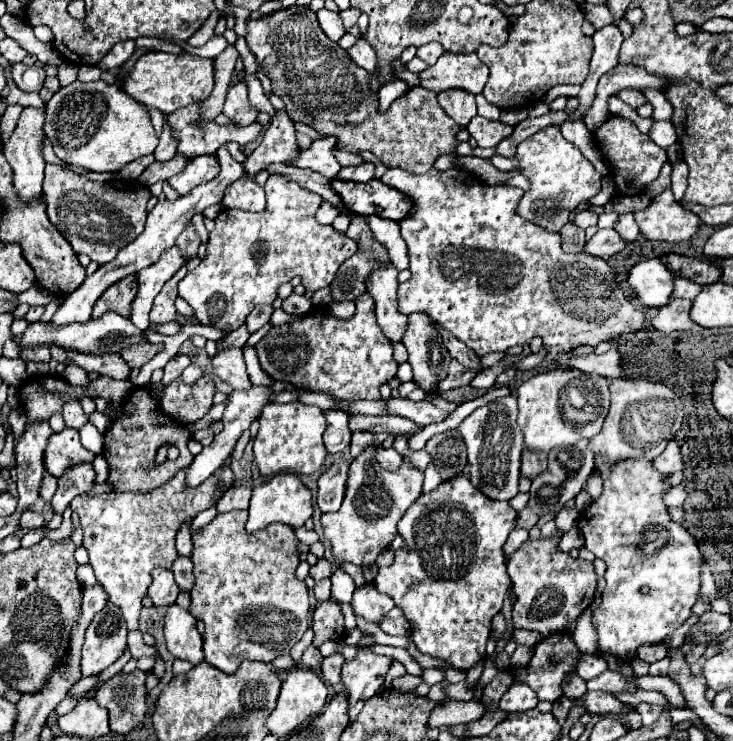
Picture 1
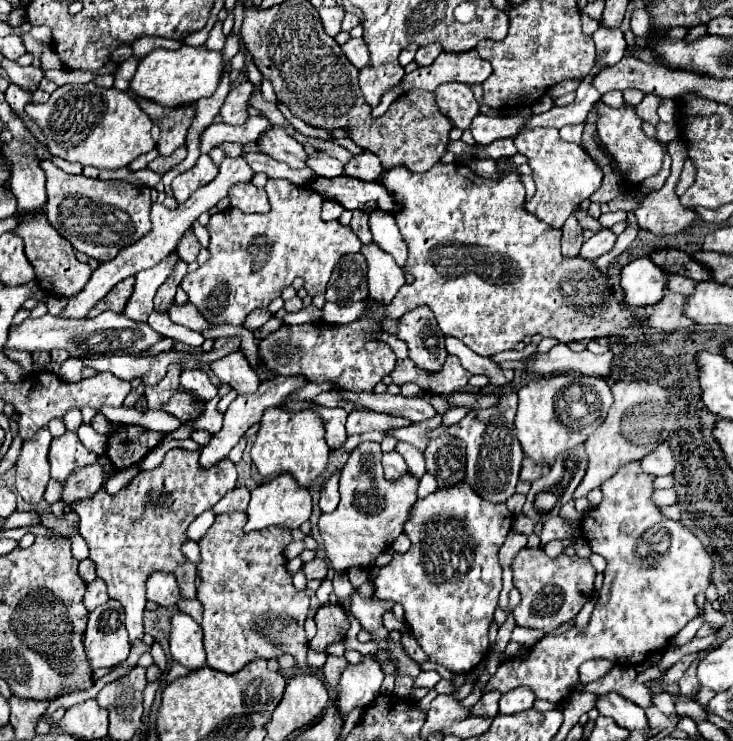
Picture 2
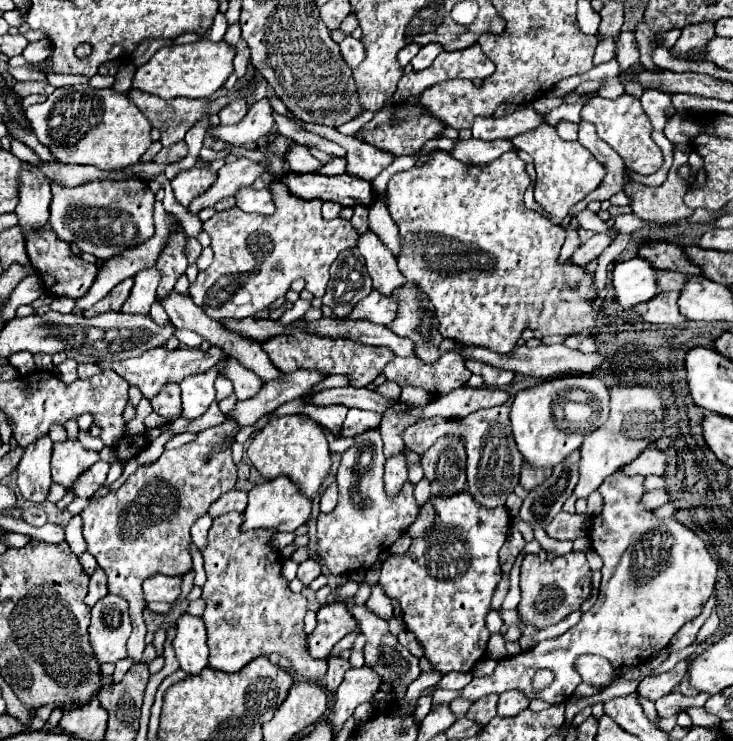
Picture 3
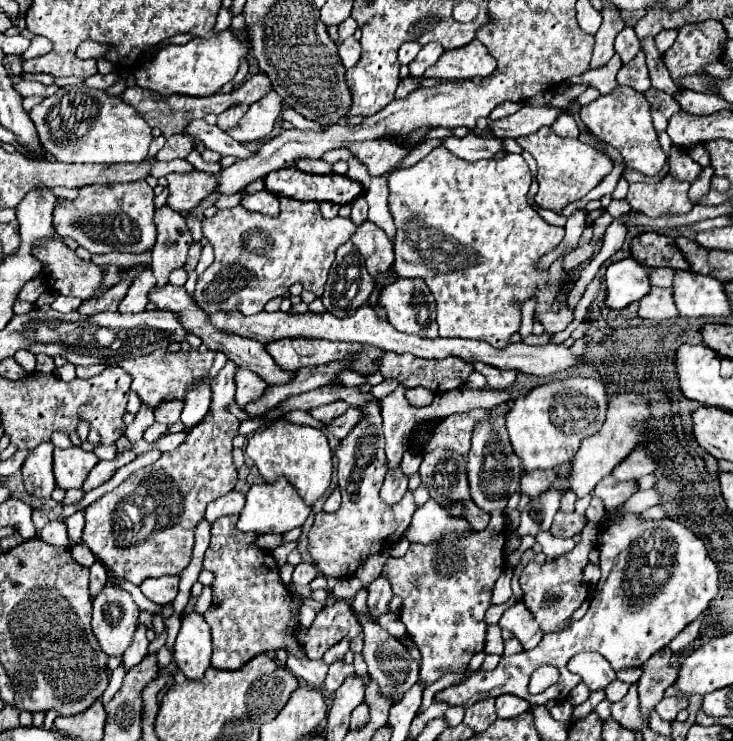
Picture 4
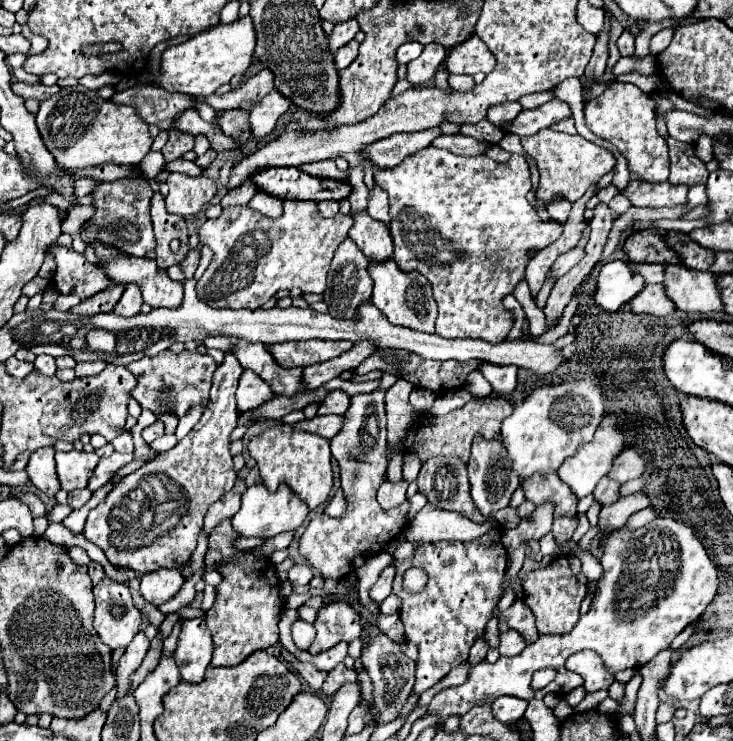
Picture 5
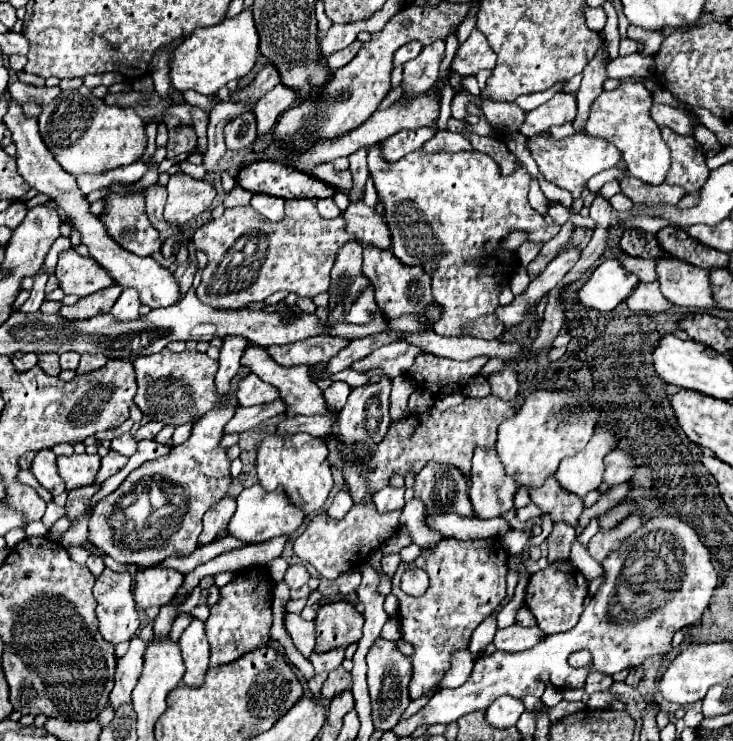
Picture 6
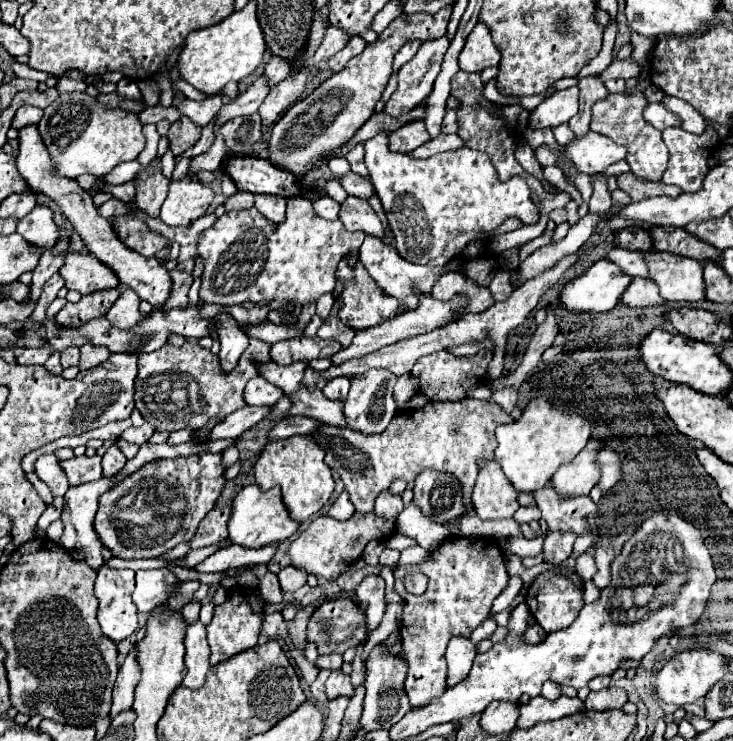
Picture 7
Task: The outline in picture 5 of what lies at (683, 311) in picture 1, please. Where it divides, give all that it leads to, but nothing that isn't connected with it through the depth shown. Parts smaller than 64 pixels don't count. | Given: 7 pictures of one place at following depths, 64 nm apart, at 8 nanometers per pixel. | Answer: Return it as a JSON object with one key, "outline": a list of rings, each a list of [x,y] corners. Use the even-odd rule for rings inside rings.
{"outline":[[[646,284],[644,292],[640,292],[640,296],[634,296],[632,302],[632,312],[636,314],[652,314],[652,316],[666,316],[670,312],[674,312],[674,304],[672,300],[664,294],[664,286],[662,284]]]}

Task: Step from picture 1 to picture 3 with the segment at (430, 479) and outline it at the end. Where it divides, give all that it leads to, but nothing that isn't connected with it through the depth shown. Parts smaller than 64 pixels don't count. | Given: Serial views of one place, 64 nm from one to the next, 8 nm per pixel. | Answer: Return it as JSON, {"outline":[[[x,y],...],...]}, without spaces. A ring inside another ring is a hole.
{"outline":[[[422,478],[416,488],[414,488],[414,496],[416,496],[416,502],[422,506],[430,500],[430,482],[426,478]]]}

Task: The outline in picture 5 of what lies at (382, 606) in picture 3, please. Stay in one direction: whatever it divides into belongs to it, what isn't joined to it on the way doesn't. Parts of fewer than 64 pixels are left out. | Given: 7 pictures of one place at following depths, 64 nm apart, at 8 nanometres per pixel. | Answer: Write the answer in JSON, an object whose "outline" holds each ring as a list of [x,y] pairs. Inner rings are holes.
{"outline":[[[390,562],[390,564],[382,570],[378,582],[376,582],[376,584],[372,586],[372,590],[370,590],[372,600],[376,600],[376,602],[380,604],[380,602],[392,592],[392,580],[394,580],[394,574],[396,574],[396,566],[394,566],[394,562]]]}

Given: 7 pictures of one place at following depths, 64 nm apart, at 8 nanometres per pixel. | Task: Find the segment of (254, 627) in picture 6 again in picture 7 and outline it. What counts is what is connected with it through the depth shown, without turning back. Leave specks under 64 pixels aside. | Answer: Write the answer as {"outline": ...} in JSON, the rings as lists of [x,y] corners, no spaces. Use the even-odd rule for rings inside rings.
{"outline":[[[234,592],[224,604],[216,606],[214,618],[212,618],[212,622],[208,624],[208,644],[210,644],[210,650],[212,650],[212,654],[210,654],[210,664],[216,666],[216,664],[228,660],[230,656],[234,656],[234,654],[238,654],[238,652],[256,646],[258,634],[260,634],[260,624],[262,624],[262,618],[256,616],[256,614],[250,610],[250,606],[248,606],[244,594],[240,594],[240,592]]]}

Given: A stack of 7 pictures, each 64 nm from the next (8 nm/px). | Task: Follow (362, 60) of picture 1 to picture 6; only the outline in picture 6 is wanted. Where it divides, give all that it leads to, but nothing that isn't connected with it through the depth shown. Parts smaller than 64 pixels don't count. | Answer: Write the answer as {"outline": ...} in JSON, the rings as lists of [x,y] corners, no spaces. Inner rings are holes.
{"outline":[[[356,40],[356,42],[352,42],[348,48],[344,48],[344,50],[340,50],[340,52],[336,52],[336,54],[332,54],[332,56],[328,56],[328,68],[334,72],[334,70],[338,70],[338,68],[342,68],[342,66],[346,66],[356,54],[358,54],[358,50],[362,48],[362,42],[360,40]]]}

